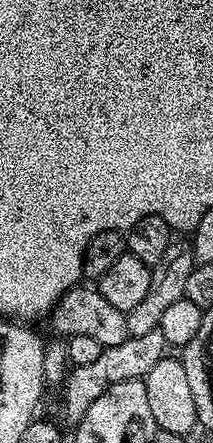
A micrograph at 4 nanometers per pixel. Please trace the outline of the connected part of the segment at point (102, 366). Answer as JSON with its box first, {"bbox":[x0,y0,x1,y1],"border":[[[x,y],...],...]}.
{"bbox":[61,328,167,422],"border":[[[158,328],[149,330],[149,334],[128,336],[125,342],[121,342],[121,346],[104,348],[103,353],[97,357],[97,362],[72,367],[61,385],[64,414],[71,419],[71,422],[78,422],[85,414],[85,410],[89,410],[89,406],[93,406],[93,402],[97,402],[97,398],[101,398],[101,394],[109,390],[109,386],[117,382],[142,380],[147,376],[149,370],[153,370],[153,366],[157,366],[157,362],[163,360],[167,347],[167,340],[163,337],[162,330]]]}

